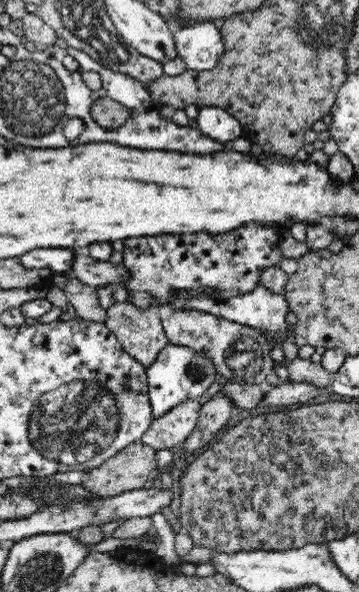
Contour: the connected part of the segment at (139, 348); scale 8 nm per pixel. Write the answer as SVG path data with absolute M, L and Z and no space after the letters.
M128 300L116 303L107 309L108 318L105 325L117 336L124 351L144 365L146 369L156 360L158 353L170 344L166 333L163 331L162 318L158 309L159 306L156 307L156 305L147 309L138 309Z

